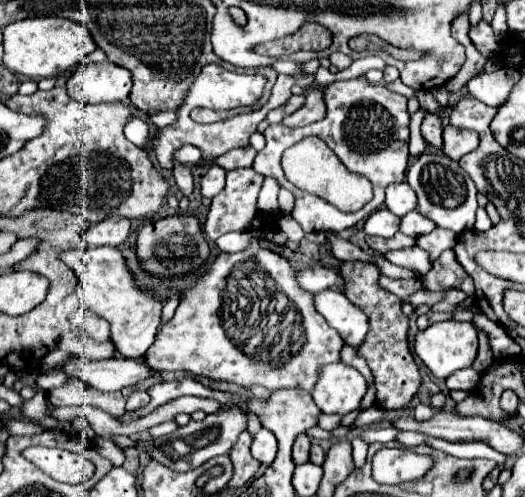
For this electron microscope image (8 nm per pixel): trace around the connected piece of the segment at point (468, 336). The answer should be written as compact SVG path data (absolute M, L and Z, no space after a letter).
M454 319L440 321L440 323L434 323L428 329L416 333L414 351L426 363L426 367L432 371L434 377L446 379L454 371L466 369L474 363L476 353L478 353L478 333L472 323L462 323L462 321L454 321Z

